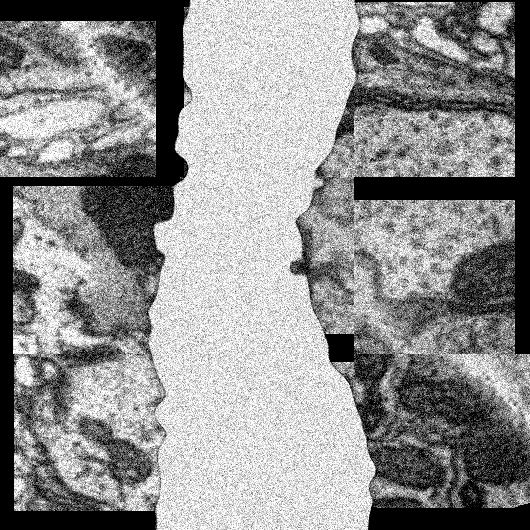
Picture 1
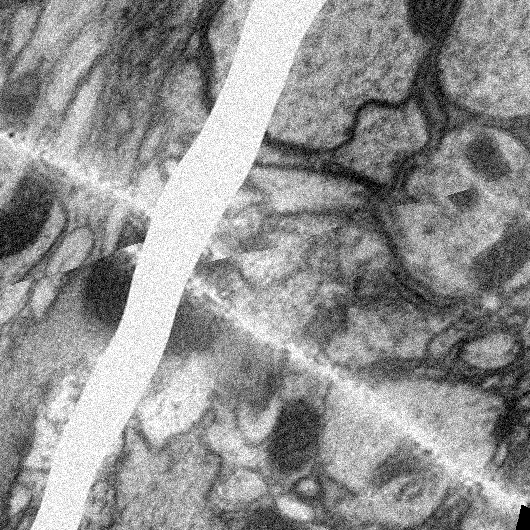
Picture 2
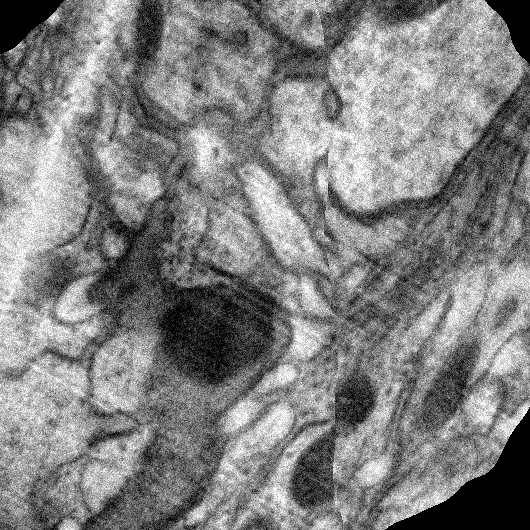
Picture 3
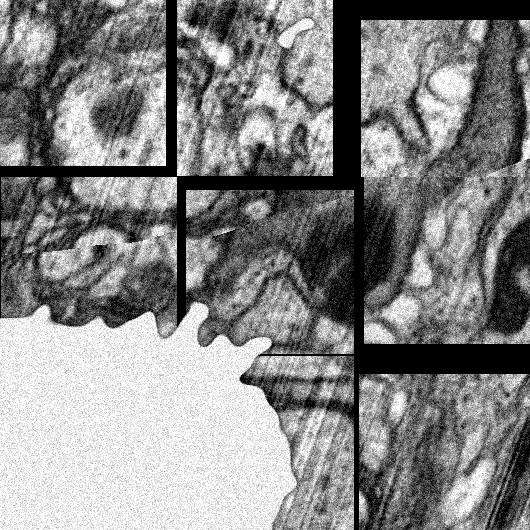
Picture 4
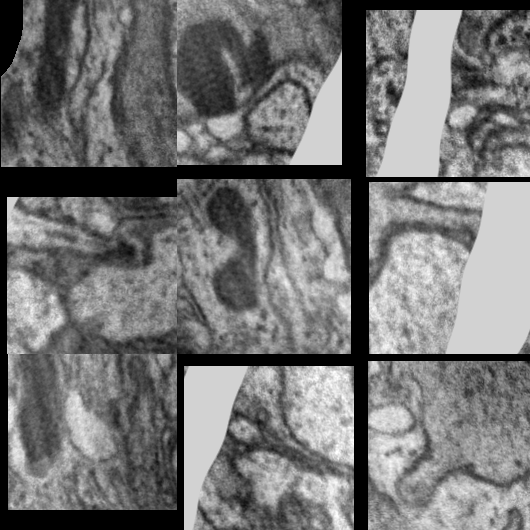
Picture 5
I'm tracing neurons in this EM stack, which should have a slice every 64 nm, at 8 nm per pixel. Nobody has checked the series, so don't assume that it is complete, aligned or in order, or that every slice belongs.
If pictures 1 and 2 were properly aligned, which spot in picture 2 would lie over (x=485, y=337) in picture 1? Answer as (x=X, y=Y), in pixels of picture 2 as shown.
(x=475, y=33)

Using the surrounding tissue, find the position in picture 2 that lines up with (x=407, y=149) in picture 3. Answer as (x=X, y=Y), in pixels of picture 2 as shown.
(x=308, y=62)

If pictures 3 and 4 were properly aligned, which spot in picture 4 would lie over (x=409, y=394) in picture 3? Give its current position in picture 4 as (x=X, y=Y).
(x=528, y=387)

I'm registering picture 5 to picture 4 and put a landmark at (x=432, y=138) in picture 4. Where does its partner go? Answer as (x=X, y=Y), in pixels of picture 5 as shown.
(x=398, y=476)

